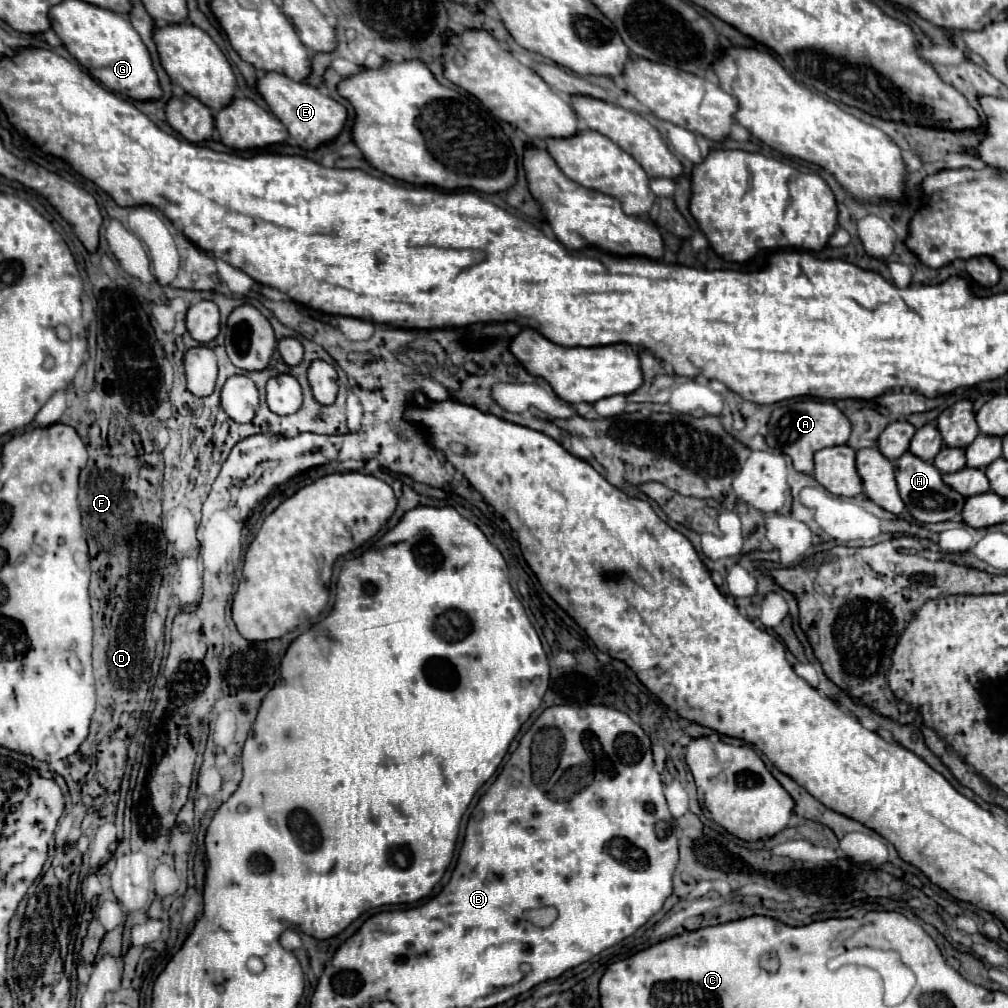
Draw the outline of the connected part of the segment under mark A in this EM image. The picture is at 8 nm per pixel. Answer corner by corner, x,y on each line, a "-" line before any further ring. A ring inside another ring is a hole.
797,401
783,407
777,407
767,423
767,445
789,455
793,459
793,467
801,473
813,473
813,455
819,449
843,445
851,435
851,421
843,415
843,411
833,403
823,401

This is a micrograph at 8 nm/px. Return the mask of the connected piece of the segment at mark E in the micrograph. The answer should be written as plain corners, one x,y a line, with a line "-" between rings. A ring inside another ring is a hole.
269,71
257,79
257,89
259,89
261,97
265,99
265,103
269,105
271,113
287,127
289,137
301,149
315,149
317,145
333,139
335,135
339,135
339,131
343,129
343,123
347,119
347,111
341,103
333,101
327,95
321,95
315,87
311,87
307,83
289,79
287,75

